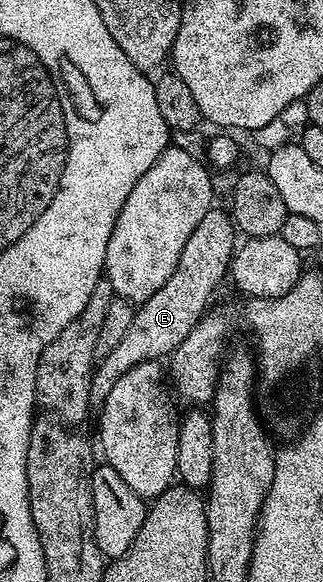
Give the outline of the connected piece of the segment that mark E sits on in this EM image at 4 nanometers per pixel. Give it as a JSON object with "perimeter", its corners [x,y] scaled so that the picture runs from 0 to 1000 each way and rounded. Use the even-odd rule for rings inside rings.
{"perimeter":[[[653,359],[632,366],[619,387],[594,393],[594,407],[570,421],[570,435],[557,435],[557,448],[545,448],[545,462],[471,510],[424,522],[409,558],[384,581],[359,591],[359,600],[334,607],[334,613],[300,619],[285,655],[279,656],[279,698],[313,703],[334,675],[347,675],[347,662],[372,655],[384,641],[396,641],[433,624],[498,619],[539,608],[539,601],[607,565],[607,558],[641,540],[653,526],[650,510],[675,493],[675,485],[703,474],[712,447],[724,443],[731,392],[709,361]],[[505,610],[505,613],[498,612]]]}

